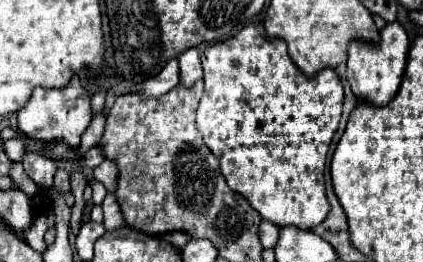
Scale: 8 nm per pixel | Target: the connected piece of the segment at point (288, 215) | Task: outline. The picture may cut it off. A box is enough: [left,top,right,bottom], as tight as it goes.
[197,24,343,228]

